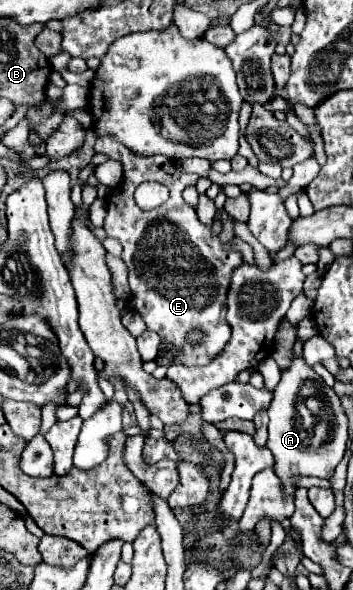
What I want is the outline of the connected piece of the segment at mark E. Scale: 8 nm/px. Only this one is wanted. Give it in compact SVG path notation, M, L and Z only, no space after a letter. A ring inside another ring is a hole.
M113 137L97 139L93 149L123 165L123 181L107 193L107 215L103 229L123 247L121 259L129 269L131 285L129 307L143 317L147 329L157 331L161 339L173 343L168 352L155 359L155 363L167 368L176 364L199 367L211 363L231 337L231 327L225 319L225 299L231 273L239 263L243 263L241 253L225 249L225 243L229 243L235 235L231 217L223 213L223 233L213 237L211 229L197 219L195 209L189 207L181 195L185 187L199 181L199 175L183 173L164 155L135 155ZM147 175L151 175L149 179L161 181L169 189L167 203L153 211L141 211L133 199L135 187L139 181L145 181ZM193 327L205 333L203 343L191 345L188 342L187 333Z

